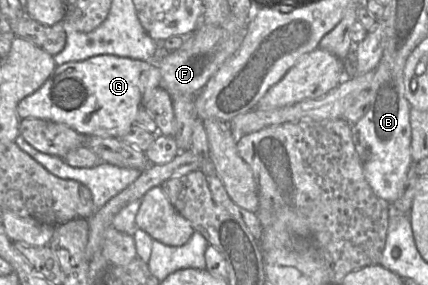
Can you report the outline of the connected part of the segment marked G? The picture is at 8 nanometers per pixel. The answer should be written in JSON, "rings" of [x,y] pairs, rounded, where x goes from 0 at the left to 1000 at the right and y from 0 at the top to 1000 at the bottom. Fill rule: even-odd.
{"rings":[[[227,193],[131,232],[103,295],[40,368],[47,418],[93,414],[152,435],[194,474],[280,484],[376,295],[369,228],[269,193]]]}

